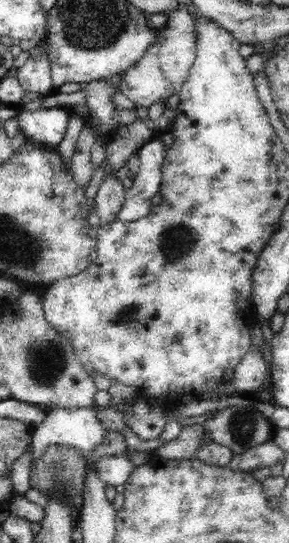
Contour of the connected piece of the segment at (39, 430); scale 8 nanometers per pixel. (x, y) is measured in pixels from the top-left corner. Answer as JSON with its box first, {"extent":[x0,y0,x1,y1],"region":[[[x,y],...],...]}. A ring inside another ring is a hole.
{"extent":[32,407,108,459],"region":[[[90,407],[54,408],[47,412],[42,423],[34,426],[32,430],[33,459],[38,459],[46,451],[48,445],[52,445],[52,443],[79,449],[83,457],[90,457],[90,453],[102,443],[102,439],[108,433],[108,428],[98,420],[96,410],[92,410]]]}

